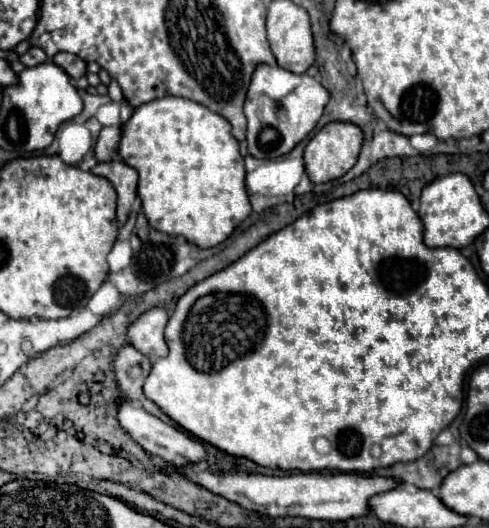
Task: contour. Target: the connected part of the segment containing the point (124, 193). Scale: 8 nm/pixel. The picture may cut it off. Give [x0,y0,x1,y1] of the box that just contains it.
[92,158,138,222]

